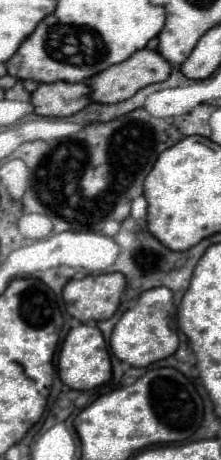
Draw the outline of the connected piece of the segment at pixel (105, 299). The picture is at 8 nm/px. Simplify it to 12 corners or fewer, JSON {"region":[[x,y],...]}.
{"region":[[120,272],[70,280],[66,310],[80,322],[108,320],[120,306]]}

